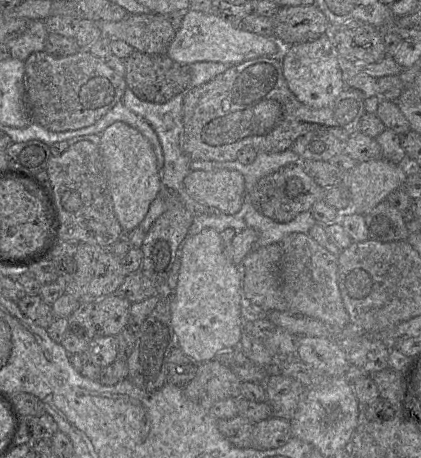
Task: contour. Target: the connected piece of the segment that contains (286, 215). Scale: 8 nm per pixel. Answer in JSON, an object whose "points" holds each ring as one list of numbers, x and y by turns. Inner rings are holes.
{"points":[[297,162,258,179,248,191,246,190,246,200,262,215,279,223,287,223,300,213,310,211,317,201,324,200,325,190,305,172,303,164]]}

